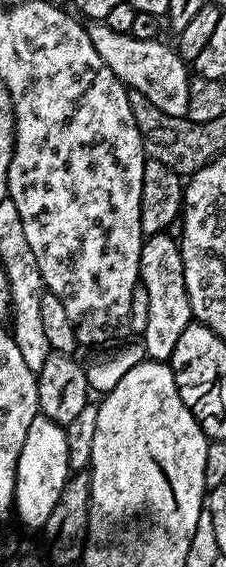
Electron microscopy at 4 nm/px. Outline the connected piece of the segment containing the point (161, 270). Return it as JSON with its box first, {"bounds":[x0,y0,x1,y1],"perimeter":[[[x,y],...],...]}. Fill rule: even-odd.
{"bounds":[139,233,193,363],"perimeter":[[[171,233],[150,234],[145,237],[144,247],[140,250],[139,285],[144,286],[150,295],[150,317],[146,319],[146,328],[142,335],[145,355],[151,361],[167,363],[174,352],[174,344],[178,344],[178,336],[182,336],[188,323],[193,321],[180,244]]]}

